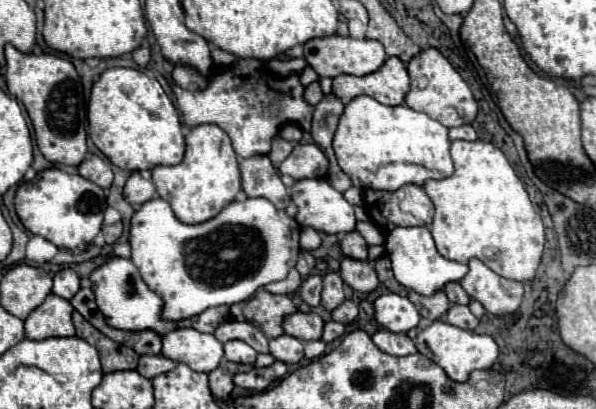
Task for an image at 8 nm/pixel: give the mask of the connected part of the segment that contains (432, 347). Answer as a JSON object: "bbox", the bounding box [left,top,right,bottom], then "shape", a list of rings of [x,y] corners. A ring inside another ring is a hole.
{"bbox":[414,320,498,382],"shape":[[[440,320],[432,322],[428,328],[424,328],[422,332],[418,332],[414,344],[416,344],[416,348],[418,348],[420,354],[428,356],[428,352],[430,352],[430,358],[454,382],[466,380],[472,370],[486,370],[486,368],[490,368],[496,362],[496,358],[498,358],[498,346],[496,346],[496,342],[490,336],[486,336],[486,334],[474,334],[474,332],[456,328],[456,326],[448,324],[448,322],[440,322]]]}

